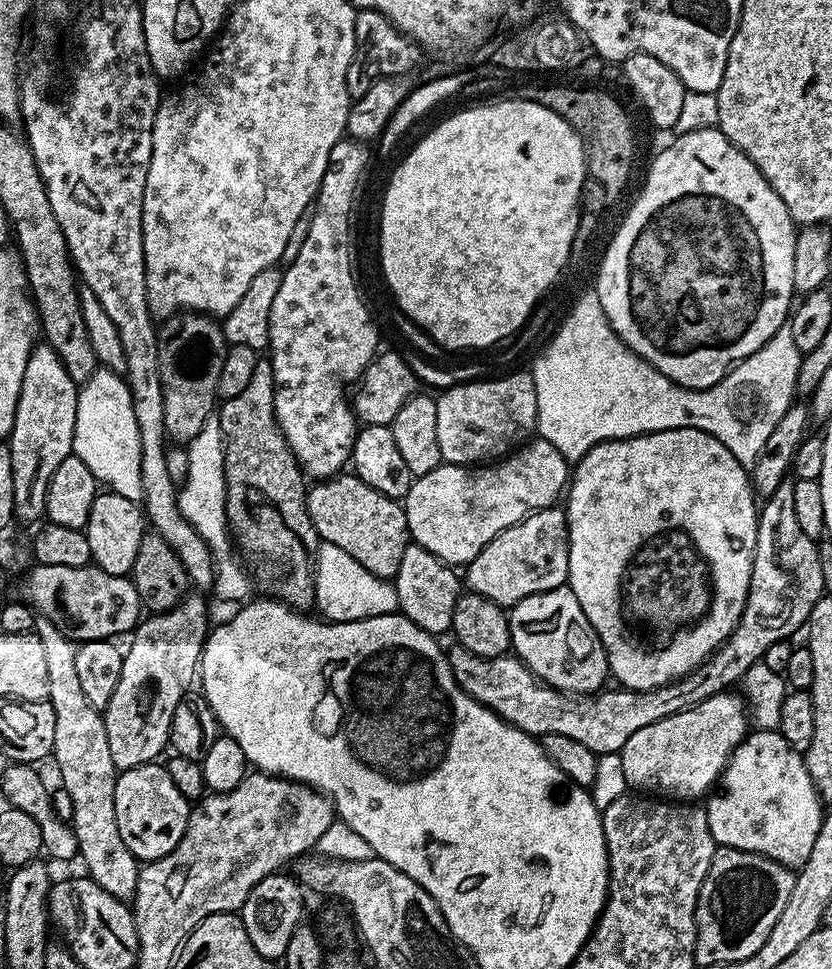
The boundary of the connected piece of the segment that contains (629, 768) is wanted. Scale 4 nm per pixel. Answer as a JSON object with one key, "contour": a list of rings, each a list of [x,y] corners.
{"contour":[[[729,690],[706,698],[690,710],[670,714],[662,722],[642,726],[620,748],[622,770],[629,789],[672,802],[696,802],[707,797],[719,781],[732,752],[750,731],[750,715],[743,695]]]}

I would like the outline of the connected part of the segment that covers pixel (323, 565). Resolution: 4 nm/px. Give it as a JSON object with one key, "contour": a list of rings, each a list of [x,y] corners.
{"contour":[[[321,543],[314,561],[316,573],[316,603],[319,615],[328,622],[350,622],[375,616],[391,616],[400,607],[395,583],[378,578],[362,566],[346,550]]]}

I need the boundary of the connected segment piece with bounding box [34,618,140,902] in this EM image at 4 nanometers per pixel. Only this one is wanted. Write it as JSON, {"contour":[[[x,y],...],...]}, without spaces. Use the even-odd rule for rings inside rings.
{"contour":[[[43,618],[37,619],[34,634],[42,642],[42,650],[46,654],[47,700],[54,706],[52,756],[60,771],[59,783],[70,794],[73,803],[70,823],[78,838],[79,857],[84,860],[87,875],[96,884],[119,900],[131,901],[136,894],[140,862],[118,831],[118,817],[114,815],[114,786],[118,769],[110,754],[101,709],[90,706],[82,691],[82,682],[74,666],[76,644],[64,635],[62,629],[54,626],[54,622]]]}

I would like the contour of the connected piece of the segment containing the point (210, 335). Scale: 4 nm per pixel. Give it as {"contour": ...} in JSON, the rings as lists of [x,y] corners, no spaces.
{"contour":[[[182,311],[159,325],[158,370],[162,378],[162,418],[164,430],[177,445],[191,445],[202,426],[213,419],[218,404],[218,374],[230,347],[224,329],[213,317],[202,312]]]}

